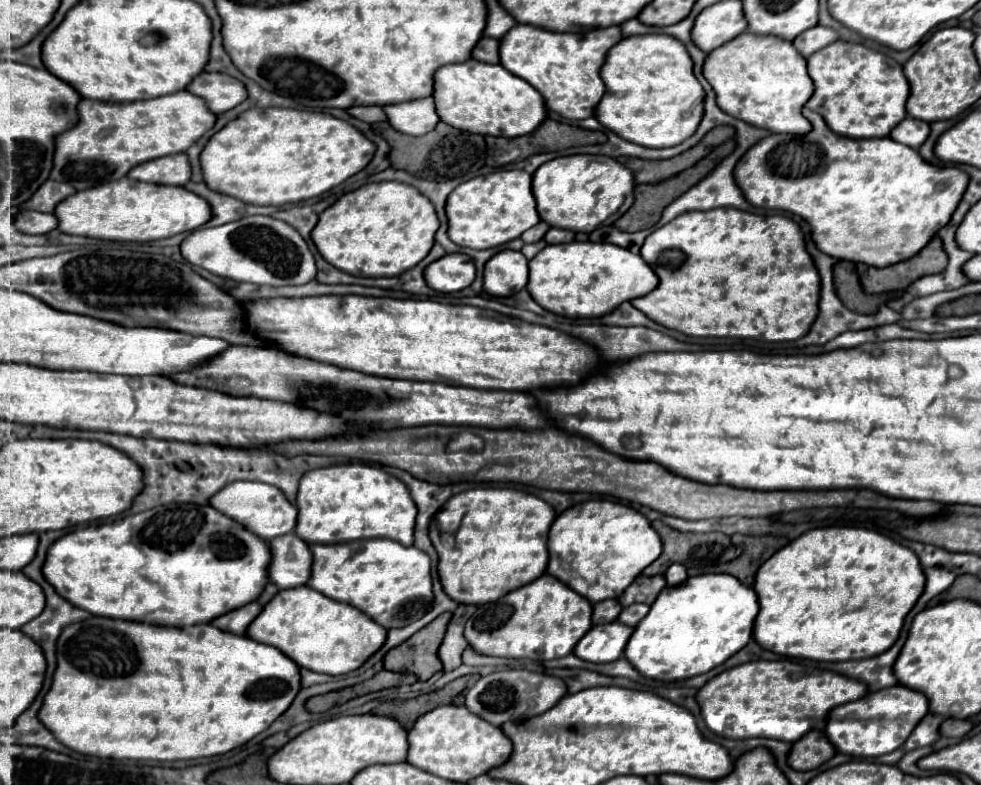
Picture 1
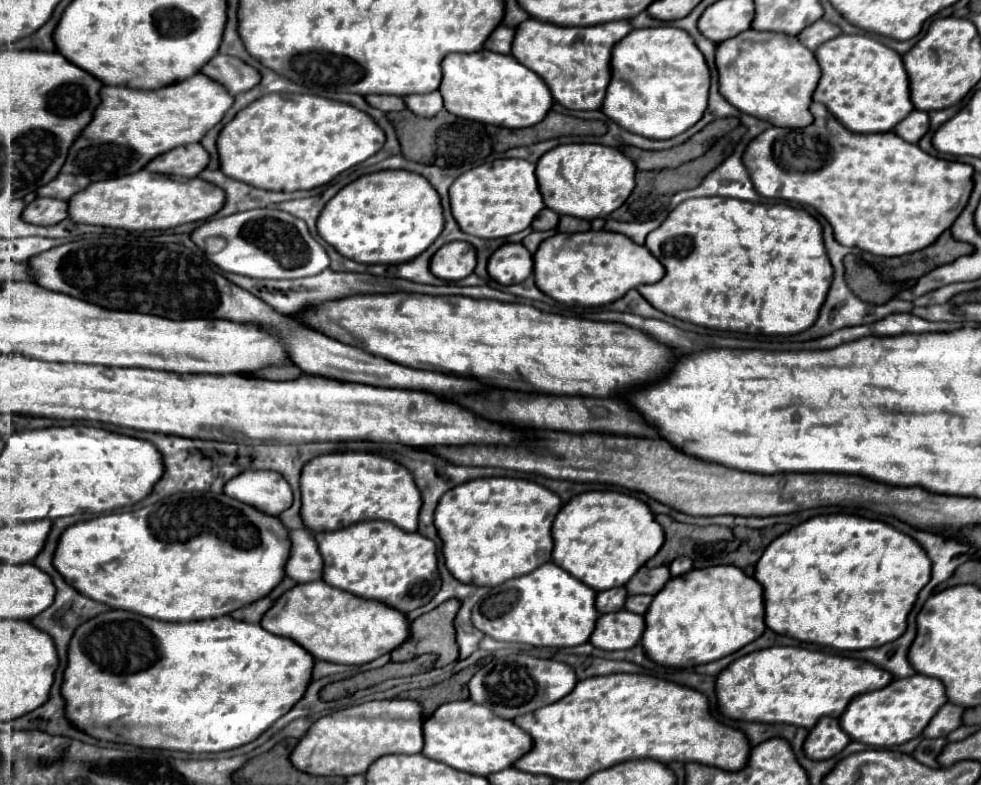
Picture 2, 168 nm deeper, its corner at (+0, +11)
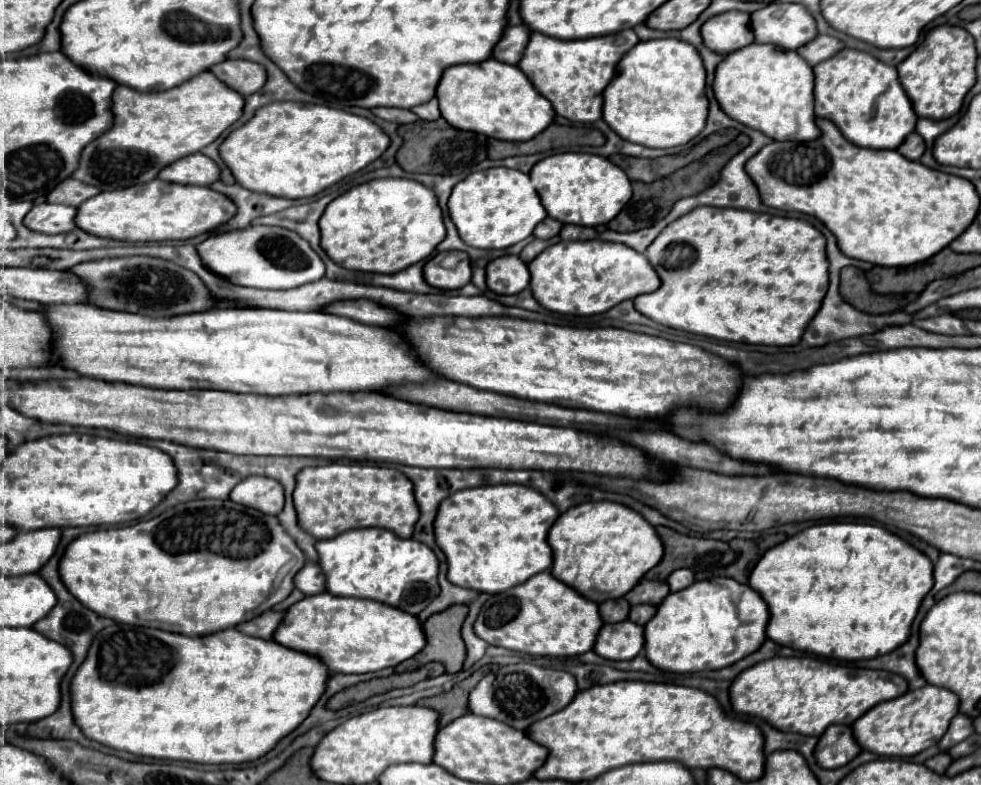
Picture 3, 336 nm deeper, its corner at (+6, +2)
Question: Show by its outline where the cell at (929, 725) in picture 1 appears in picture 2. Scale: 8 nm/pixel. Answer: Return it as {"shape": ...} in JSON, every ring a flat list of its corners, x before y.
{"shape":[[946,703,930,721,930,725,924,729,924,737,944,737,952,733,962,725,962,713,964,713,964,707]]}

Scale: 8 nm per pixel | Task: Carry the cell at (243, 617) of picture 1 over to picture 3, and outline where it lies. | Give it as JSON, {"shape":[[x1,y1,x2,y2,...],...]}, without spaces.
{"shape":[[268,610,266,614,260,614,248,622,242,622,238,624,236,628,244,634,252,634,256,638,272,638,276,626,280,624,282,620,282,614,280,612,274,612,274,610]]}

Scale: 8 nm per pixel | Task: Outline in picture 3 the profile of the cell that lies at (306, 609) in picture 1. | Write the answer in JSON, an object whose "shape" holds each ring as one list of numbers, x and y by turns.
{"shape":[[328,592,306,596,292,604,276,628,274,640,322,660,332,674,376,672,396,666,424,648,424,634,416,616,378,602,338,598]]}

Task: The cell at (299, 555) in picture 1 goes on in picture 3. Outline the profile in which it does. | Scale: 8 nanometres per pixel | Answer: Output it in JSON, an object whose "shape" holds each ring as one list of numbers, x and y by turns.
{"shape":[[306,562,302,566,302,570,294,576,294,586,300,592,304,592,306,596,324,592,322,590,322,570,320,570,320,566,314,564,314,562]]}

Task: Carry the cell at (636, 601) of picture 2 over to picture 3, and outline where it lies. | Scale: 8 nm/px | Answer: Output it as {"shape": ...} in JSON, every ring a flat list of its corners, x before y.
{"shape":[[636,604,630,608,630,614,628,614,628,620,644,626,648,622,648,618,652,618,652,614,656,612,656,606,652,604]]}

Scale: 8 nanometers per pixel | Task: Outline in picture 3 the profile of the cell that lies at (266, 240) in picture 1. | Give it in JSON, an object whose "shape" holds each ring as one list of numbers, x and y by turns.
{"shape":[[248,226,214,234,196,246,208,270,224,276,232,284,264,290,288,290,324,278,324,262,310,244,296,232,278,226]]}

